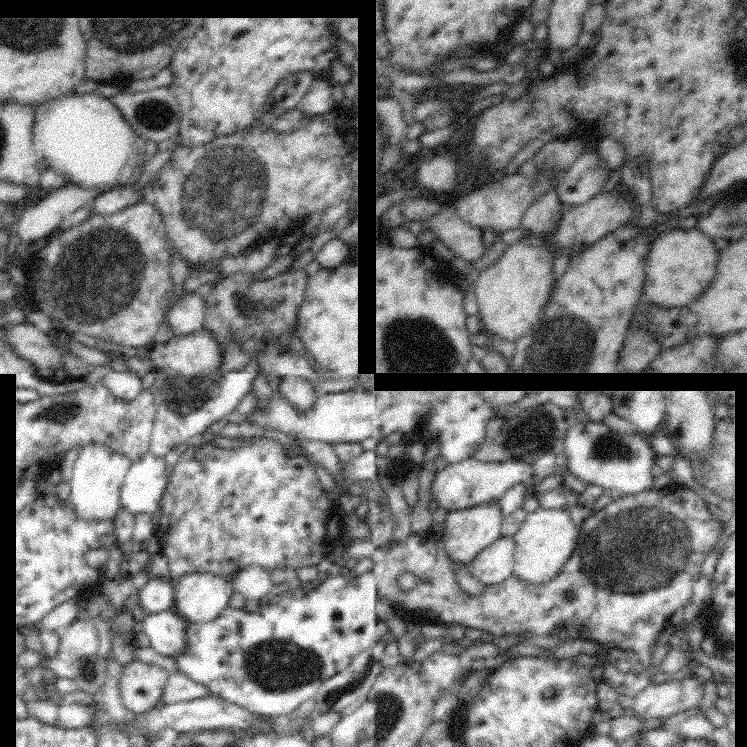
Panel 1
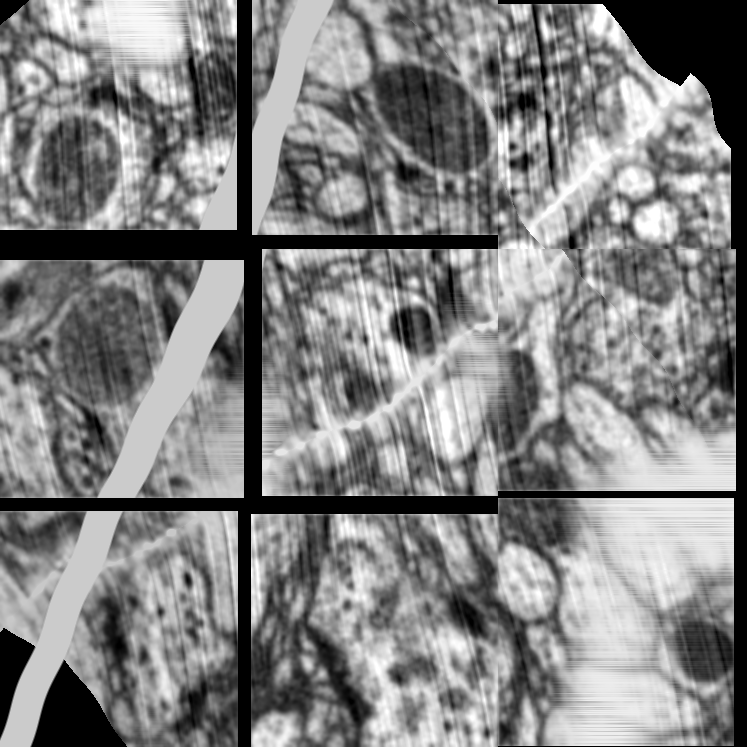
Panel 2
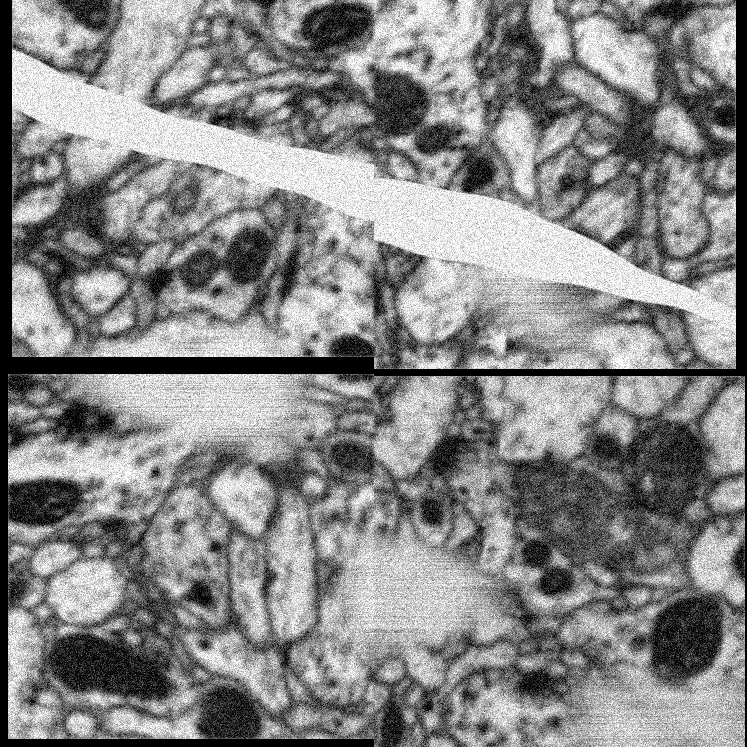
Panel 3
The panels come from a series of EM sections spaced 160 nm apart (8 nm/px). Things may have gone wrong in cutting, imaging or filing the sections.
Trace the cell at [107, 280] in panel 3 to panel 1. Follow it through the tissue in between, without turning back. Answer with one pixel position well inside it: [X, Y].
[184, 315]

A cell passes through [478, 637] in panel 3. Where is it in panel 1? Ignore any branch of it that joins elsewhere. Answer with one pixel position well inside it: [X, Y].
[253, 584]

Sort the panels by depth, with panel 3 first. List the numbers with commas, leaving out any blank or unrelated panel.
3, 1, 2

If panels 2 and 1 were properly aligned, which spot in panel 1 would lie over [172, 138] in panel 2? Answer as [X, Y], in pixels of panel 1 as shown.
[153, 366]

